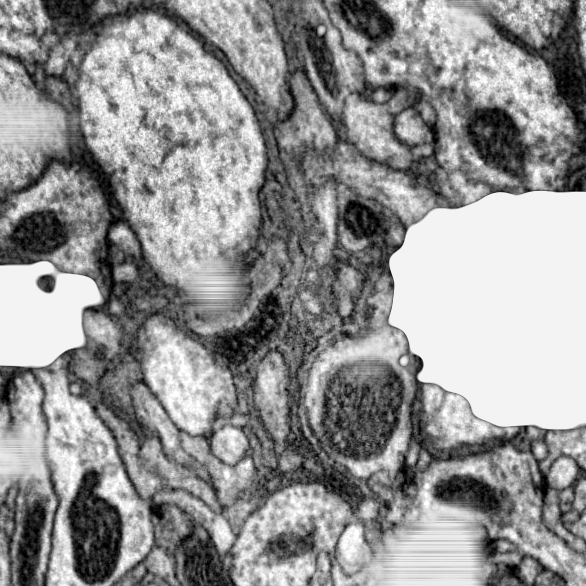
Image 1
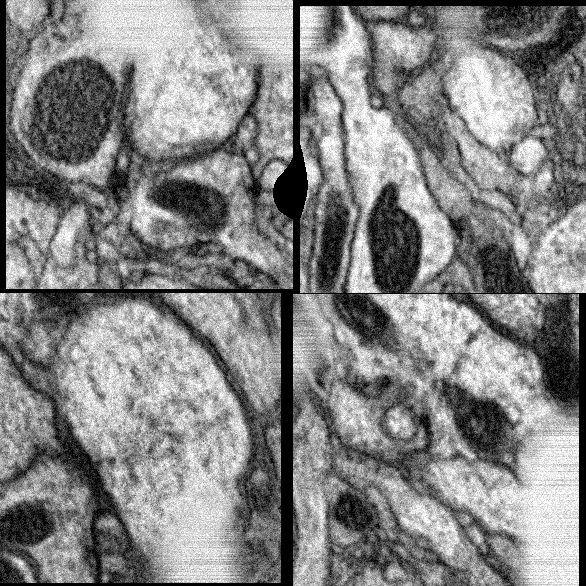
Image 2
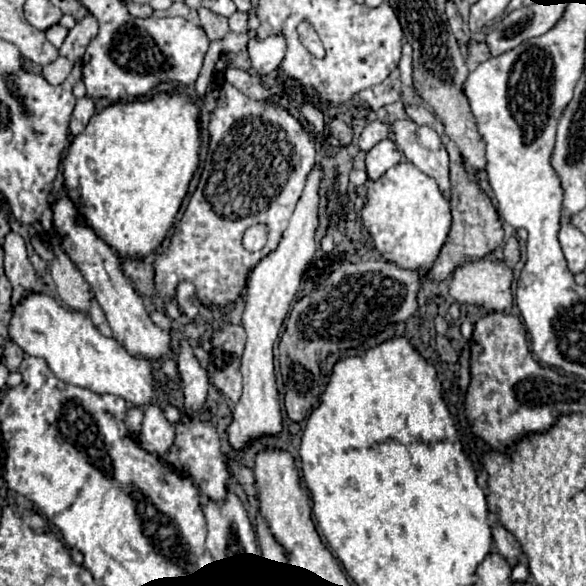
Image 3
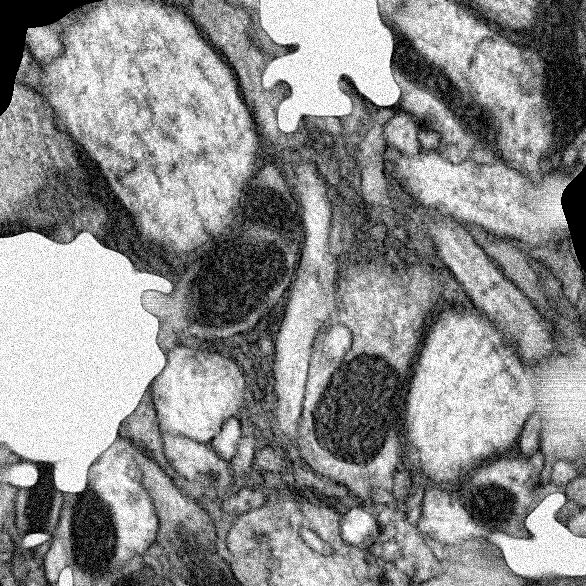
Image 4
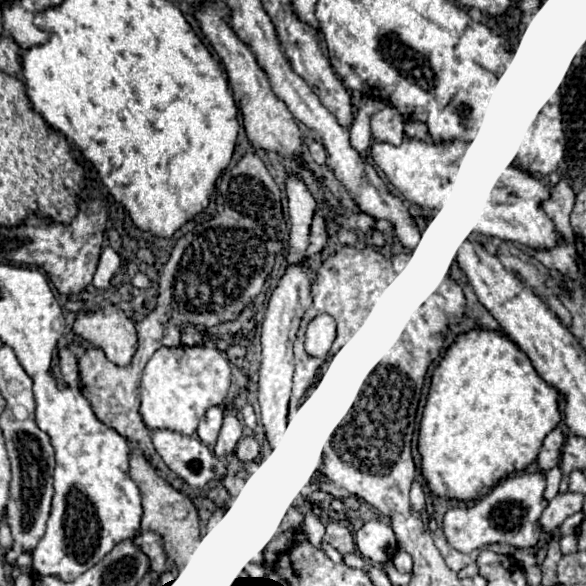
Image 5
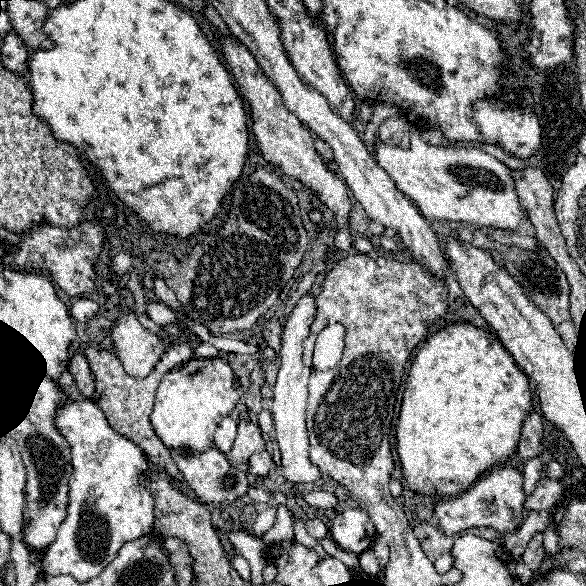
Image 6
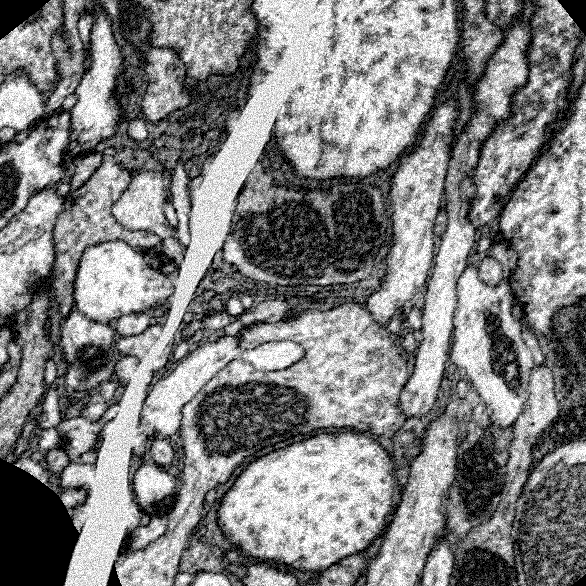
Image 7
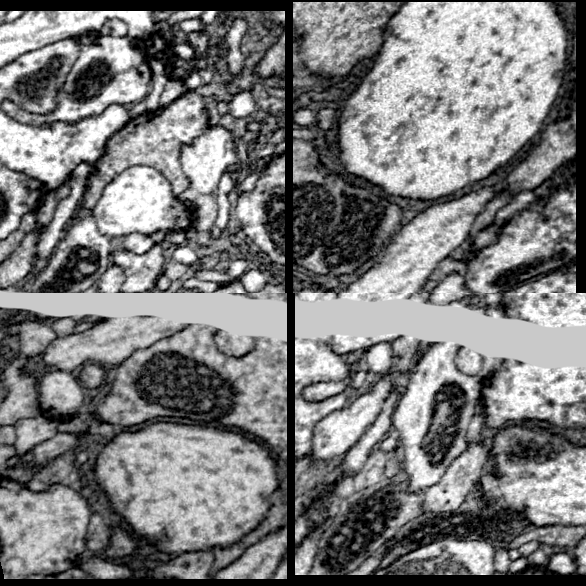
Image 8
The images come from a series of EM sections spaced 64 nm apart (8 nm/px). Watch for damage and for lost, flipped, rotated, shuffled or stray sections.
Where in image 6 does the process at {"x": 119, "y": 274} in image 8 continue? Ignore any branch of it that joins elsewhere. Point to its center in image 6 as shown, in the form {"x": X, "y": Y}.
{"x": 260, "y": 464}

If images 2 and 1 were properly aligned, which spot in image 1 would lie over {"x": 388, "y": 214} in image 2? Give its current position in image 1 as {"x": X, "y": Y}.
{"x": 88, "y": 502}

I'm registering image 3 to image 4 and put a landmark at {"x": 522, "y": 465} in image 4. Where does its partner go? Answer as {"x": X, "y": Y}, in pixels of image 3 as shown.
{"x": 96, "y": 85}

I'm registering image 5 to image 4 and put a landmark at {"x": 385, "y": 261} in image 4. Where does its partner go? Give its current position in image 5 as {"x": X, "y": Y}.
{"x": 372, "y": 253}

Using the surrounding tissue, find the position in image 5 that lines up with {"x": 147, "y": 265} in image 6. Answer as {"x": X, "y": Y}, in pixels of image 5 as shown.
{"x": 135, "y": 258}

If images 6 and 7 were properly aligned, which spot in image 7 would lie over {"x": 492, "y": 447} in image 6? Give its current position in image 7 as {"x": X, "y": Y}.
{"x": 307, "y": 549}

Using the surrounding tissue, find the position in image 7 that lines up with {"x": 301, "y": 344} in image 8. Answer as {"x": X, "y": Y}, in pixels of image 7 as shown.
{"x": 340, "y": 335}

